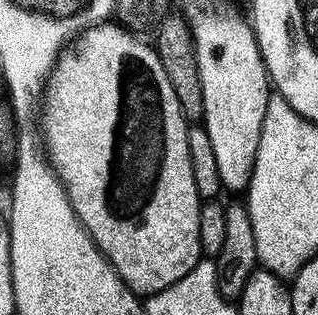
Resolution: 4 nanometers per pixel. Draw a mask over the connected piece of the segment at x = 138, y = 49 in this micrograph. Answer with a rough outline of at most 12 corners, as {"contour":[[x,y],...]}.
{"contour":[[93,24],[39,136],[139,298],[202,260],[189,128],[152,43]]}

